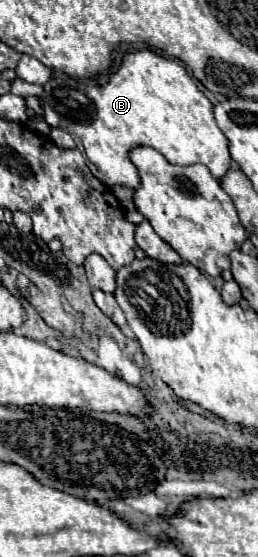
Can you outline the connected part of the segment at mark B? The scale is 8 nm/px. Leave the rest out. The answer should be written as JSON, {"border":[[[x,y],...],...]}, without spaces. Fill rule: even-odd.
{"border":[[[148,48],[124,54],[120,68],[110,74],[104,86],[86,86],[84,82],[78,82],[72,76],[56,74],[44,84],[40,102],[44,106],[44,120],[52,128],[58,126],[72,134],[76,148],[86,158],[86,166],[90,168],[94,178],[106,186],[114,186],[114,184],[122,184],[128,188],[138,186],[138,172],[134,170],[134,164],[128,160],[128,150],[134,146],[152,146],[158,152],[162,152],[162,156],[170,164],[178,164],[178,166],[202,162],[218,180],[230,168],[228,140],[216,126],[212,114],[212,102],[198,90],[196,82],[184,70],[184,66]]]}

